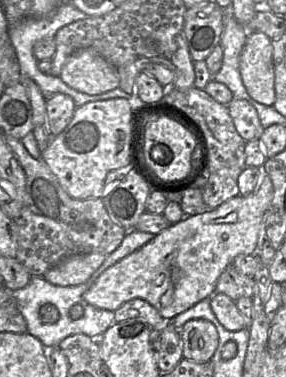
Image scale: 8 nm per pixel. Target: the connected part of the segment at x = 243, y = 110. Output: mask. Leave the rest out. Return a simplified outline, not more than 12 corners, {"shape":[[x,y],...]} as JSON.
{"shape":[[232,99],[228,112],[246,141],[264,131],[257,110],[244,99]]}

